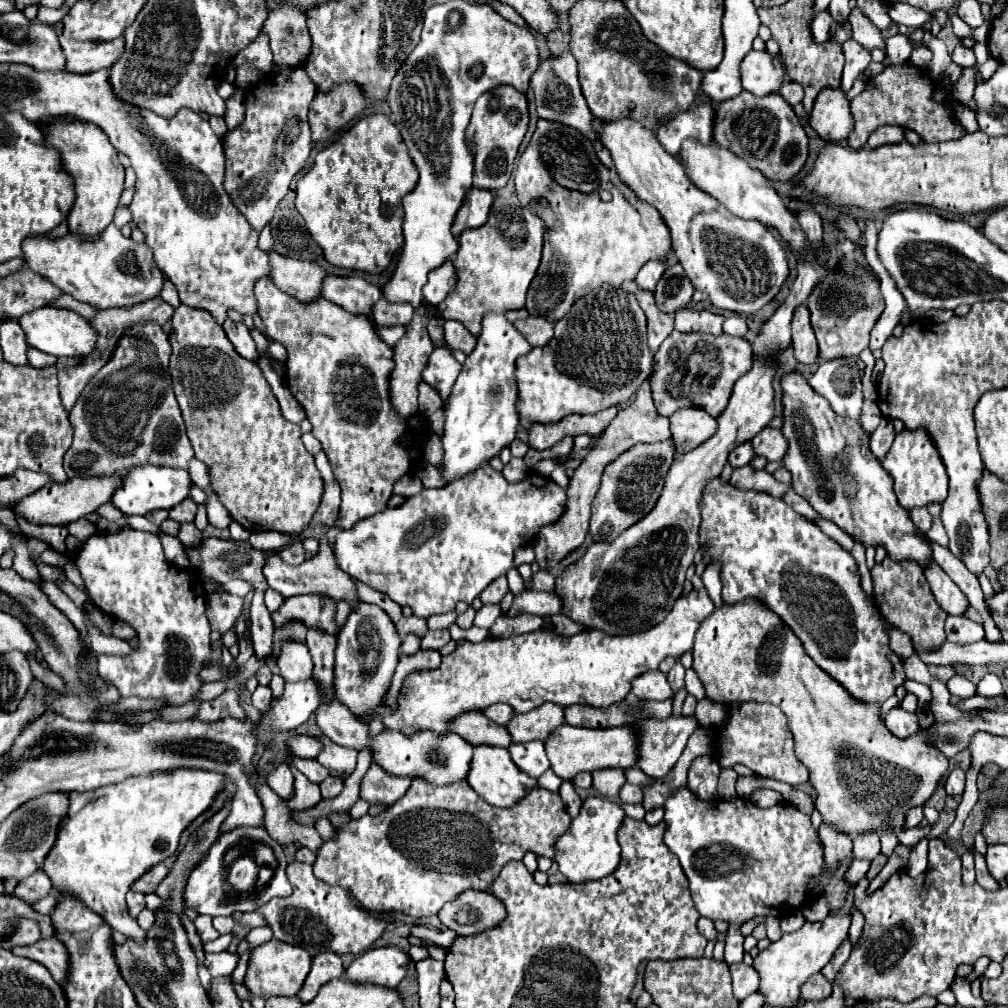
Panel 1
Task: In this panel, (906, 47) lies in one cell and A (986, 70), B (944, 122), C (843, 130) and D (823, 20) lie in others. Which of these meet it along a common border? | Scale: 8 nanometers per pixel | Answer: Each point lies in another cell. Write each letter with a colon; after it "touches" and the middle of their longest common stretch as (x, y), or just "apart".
A: apart
B: touches (894, 65)
C: apart
D: apart

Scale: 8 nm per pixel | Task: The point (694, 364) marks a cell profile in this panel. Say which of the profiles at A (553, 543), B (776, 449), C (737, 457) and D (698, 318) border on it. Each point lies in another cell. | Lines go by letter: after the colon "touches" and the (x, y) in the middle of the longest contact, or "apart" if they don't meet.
A: touches (653, 400)
B: apart
C: apart
D: touches (698, 331)

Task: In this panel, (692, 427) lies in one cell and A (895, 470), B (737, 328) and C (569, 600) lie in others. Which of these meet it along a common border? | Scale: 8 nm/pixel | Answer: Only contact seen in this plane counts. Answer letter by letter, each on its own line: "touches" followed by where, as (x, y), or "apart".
A: apart
B: apart
C: touches (700, 443)

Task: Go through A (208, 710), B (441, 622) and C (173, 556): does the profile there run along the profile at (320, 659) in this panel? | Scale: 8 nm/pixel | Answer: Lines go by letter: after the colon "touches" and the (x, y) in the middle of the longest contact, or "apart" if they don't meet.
A: apart
B: apart
C: apart

